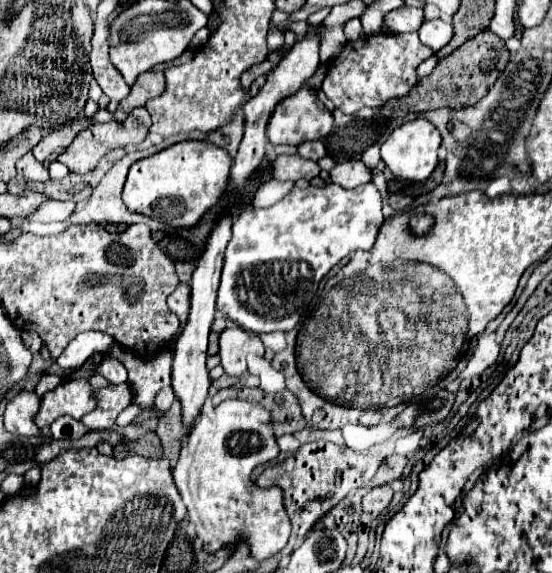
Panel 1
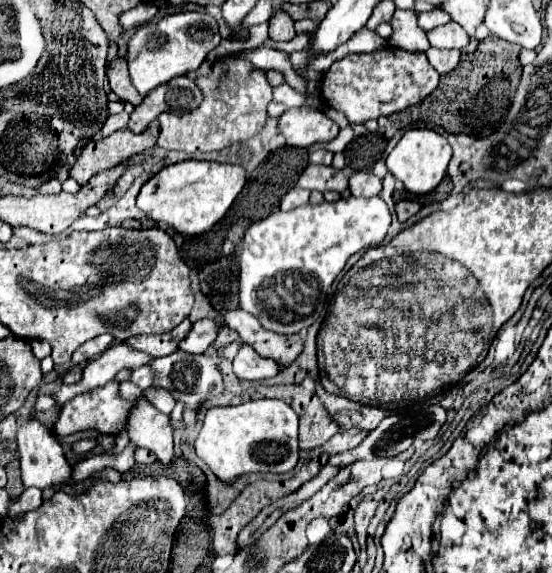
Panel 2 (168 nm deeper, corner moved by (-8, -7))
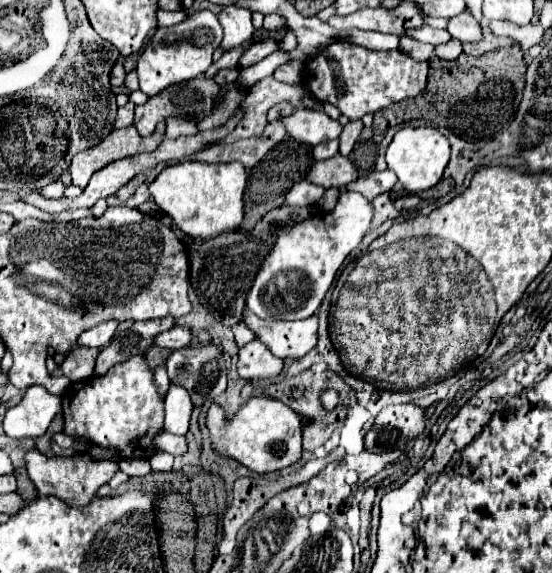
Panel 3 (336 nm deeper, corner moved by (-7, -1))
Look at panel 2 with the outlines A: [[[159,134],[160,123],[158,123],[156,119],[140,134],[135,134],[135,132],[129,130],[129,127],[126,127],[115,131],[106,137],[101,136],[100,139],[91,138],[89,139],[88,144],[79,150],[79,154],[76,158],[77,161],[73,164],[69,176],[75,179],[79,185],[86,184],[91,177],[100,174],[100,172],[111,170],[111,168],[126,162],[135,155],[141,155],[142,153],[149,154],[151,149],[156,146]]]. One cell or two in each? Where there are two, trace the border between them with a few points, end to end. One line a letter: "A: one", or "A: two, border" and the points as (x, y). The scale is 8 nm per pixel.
A: one

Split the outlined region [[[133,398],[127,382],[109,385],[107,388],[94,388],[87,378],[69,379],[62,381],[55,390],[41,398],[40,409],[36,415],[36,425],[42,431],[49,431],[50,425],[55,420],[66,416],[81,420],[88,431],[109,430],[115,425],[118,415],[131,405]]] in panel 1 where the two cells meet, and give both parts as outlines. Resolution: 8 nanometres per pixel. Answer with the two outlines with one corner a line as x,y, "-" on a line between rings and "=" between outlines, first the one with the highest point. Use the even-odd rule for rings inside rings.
87,378
69,379
62,381
55,390
50,391
41,398
40,409
36,415
36,425
42,431
49,431
50,425
61,418
70,417
74,420
80,420
87,413
97,408
95,396
96,388
92,387
=
127,382
109,385
107,388
96,388
95,396
97,408
80,419
88,431
111,429
118,415
131,405
134,398

